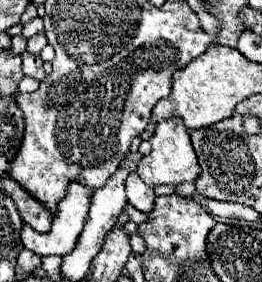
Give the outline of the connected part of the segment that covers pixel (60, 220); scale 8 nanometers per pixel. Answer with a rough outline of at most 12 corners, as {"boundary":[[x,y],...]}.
{"boundary":[[71,183],[51,231],[23,227],[25,249],[69,255],[87,219],[91,191]]}

